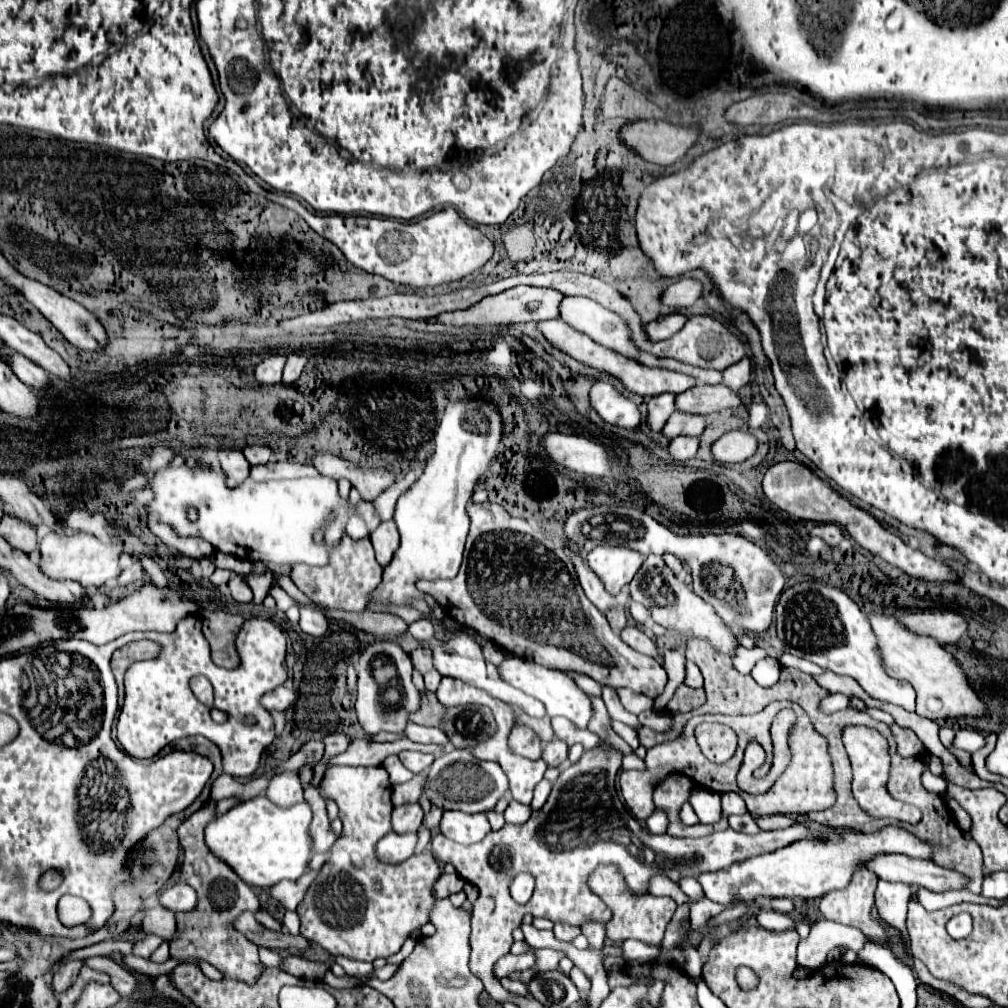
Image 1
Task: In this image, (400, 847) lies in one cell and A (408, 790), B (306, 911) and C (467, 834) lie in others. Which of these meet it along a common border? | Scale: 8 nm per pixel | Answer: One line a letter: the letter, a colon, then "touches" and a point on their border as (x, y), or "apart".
A: apart
B: touches (386, 861)
C: apart

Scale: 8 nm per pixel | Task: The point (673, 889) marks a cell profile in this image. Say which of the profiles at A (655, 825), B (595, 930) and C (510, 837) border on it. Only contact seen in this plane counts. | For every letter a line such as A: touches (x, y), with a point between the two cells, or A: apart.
A: apart
B: apart
C: touches (660, 874)

